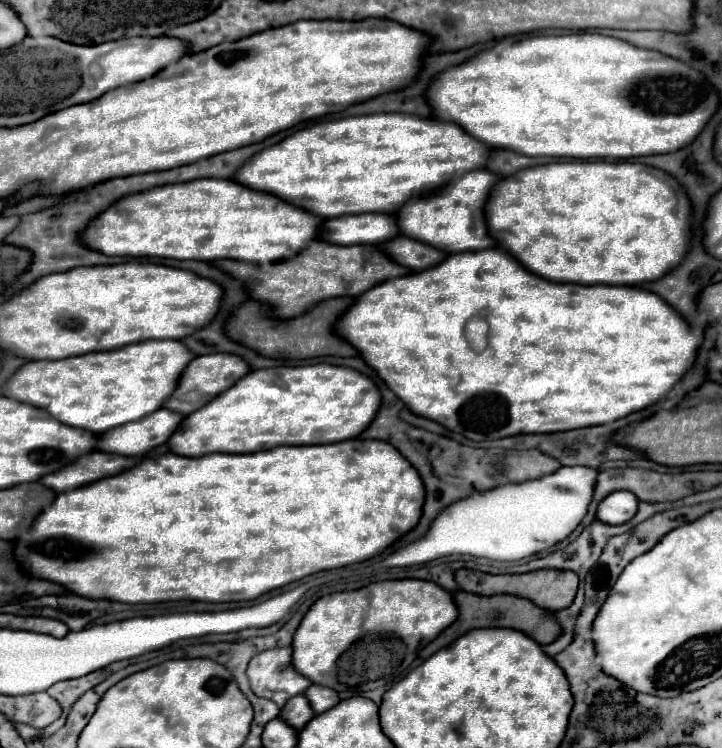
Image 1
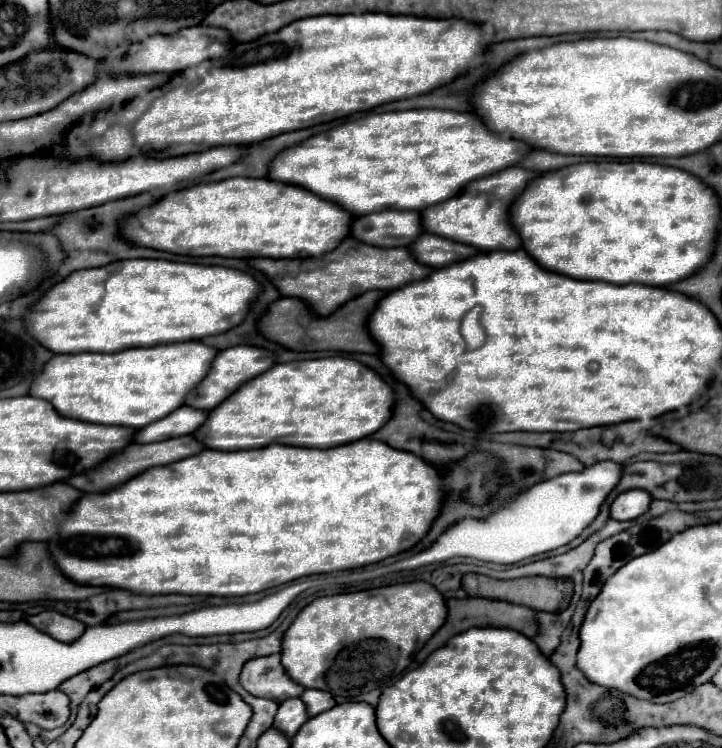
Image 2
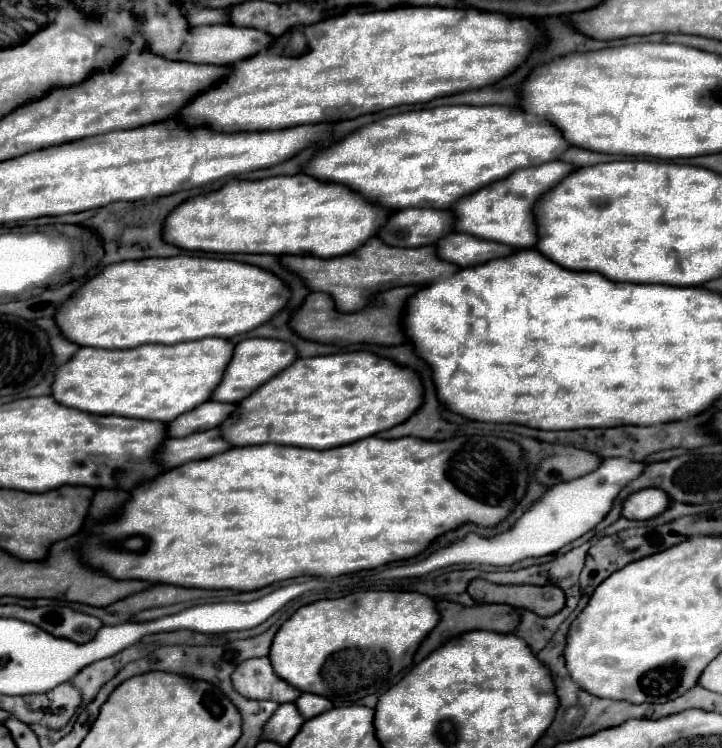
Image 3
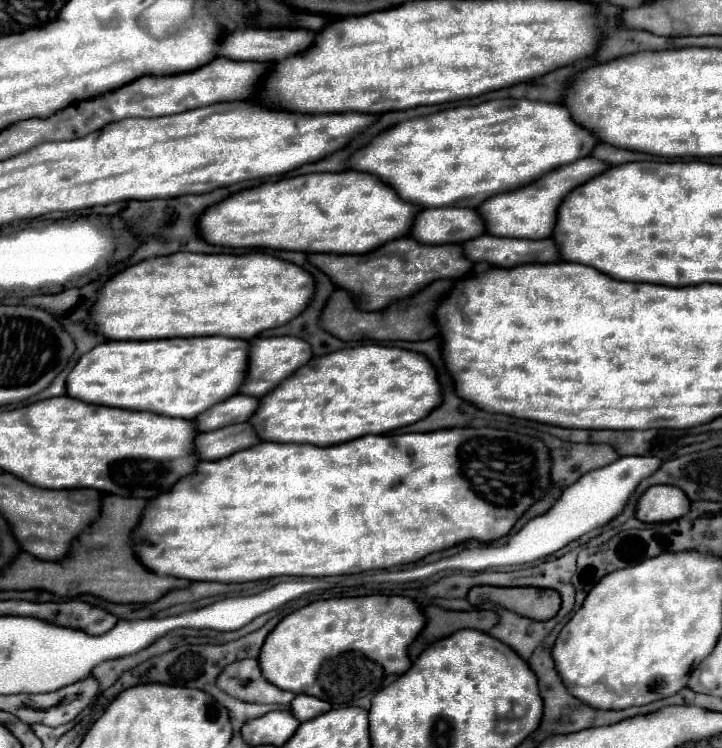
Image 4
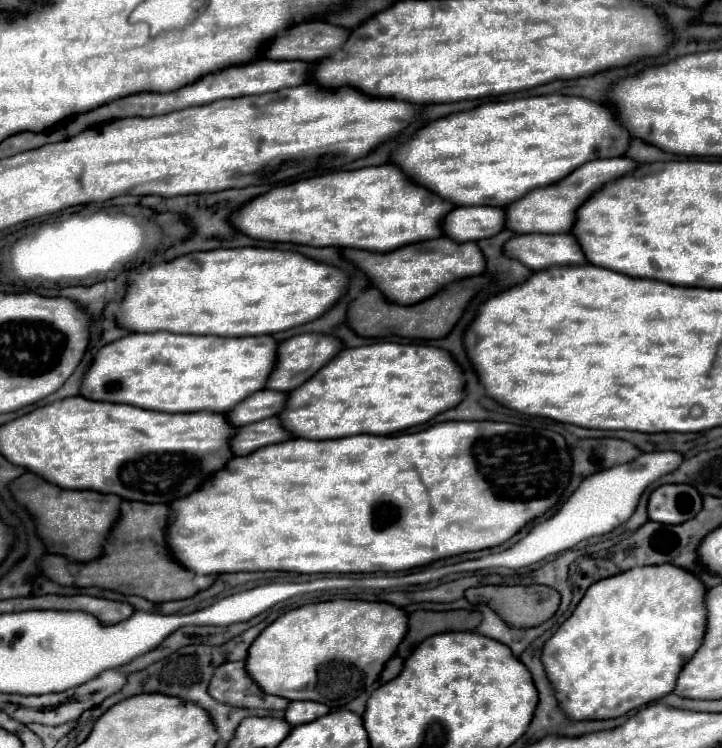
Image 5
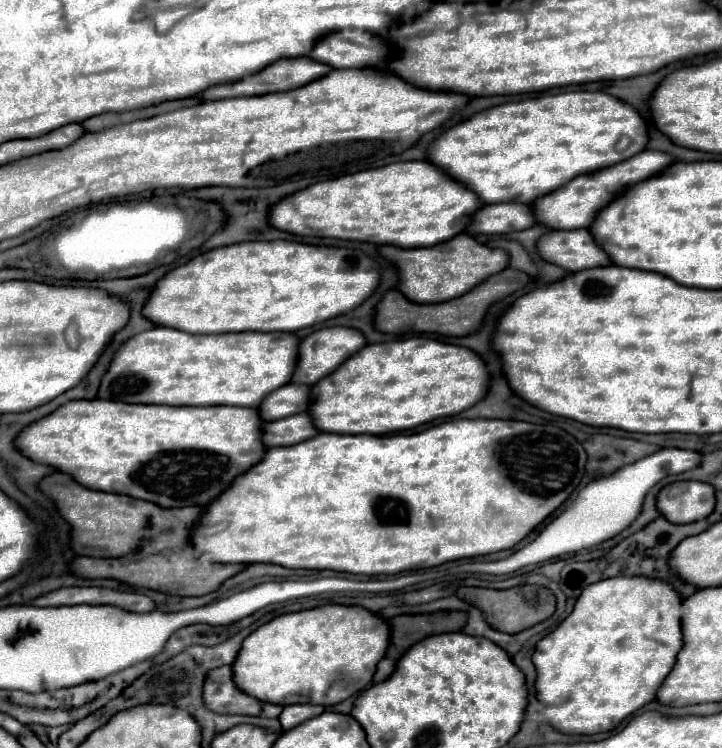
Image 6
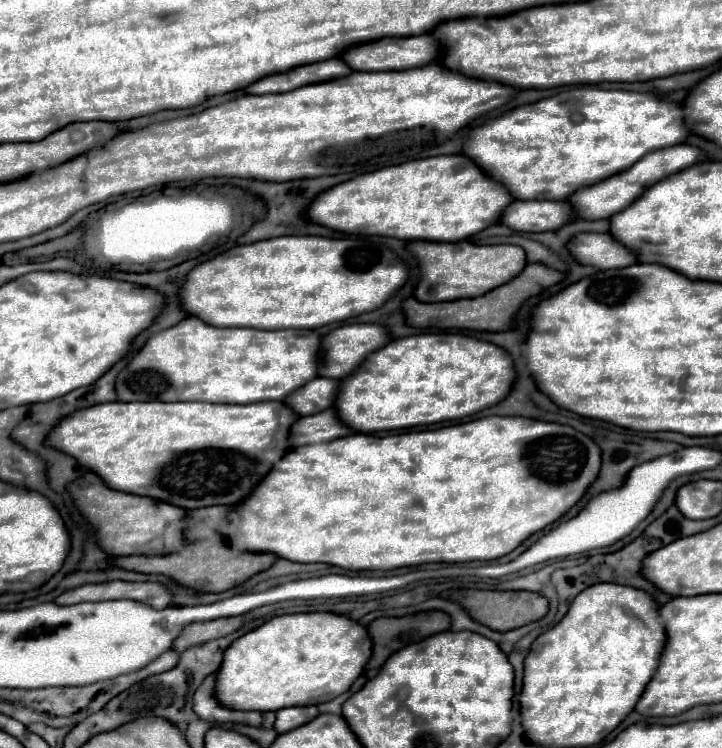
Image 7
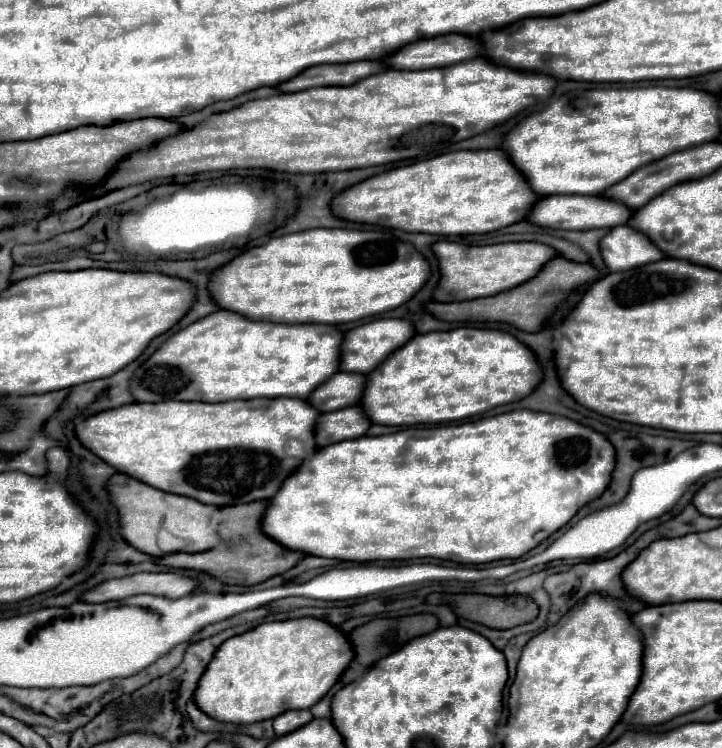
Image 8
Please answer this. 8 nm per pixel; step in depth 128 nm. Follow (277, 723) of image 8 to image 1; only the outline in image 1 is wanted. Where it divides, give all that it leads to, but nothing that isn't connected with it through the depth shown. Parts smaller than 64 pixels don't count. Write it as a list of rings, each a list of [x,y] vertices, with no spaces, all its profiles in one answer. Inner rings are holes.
[[[310,686],[310,688],[304,692],[304,696],[308,698],[314,714],[320,714],[320,712],[330,710],[330,708],[336,706],[338,700],[340,700],[334,690],[324,688],[324,686]]]

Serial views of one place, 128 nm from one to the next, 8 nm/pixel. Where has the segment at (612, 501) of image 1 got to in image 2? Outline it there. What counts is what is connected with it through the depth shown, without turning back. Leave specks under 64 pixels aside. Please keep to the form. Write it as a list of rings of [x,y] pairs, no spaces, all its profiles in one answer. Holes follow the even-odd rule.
[[[628,490],[622,492],[610,506],[610,516],[614,520],[634,520],[648,512],[652,496],[646,490]]]

